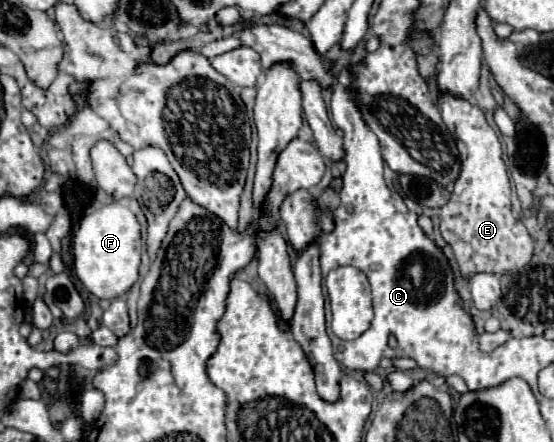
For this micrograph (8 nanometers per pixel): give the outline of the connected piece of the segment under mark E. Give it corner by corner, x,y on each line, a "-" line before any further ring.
443,95
439,97
439,109
443,123
447,125
451,137
457,143
459,159
461,159
461,171
459,177
453,183
451,199
441,207
441,235
451,245
459,273
463,279
471,279
477,273
495,273
505,275
511,271
519,271
531,261
533,255
533,239
529,237
527,229
521,221
517,221
511,213
511,187
505,173
505,163
501,159
501,143
495,135
495,131
489,127
489,123
483,117
483,111
475,105
471,105
465,99

